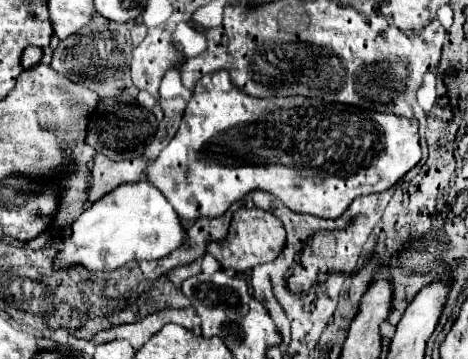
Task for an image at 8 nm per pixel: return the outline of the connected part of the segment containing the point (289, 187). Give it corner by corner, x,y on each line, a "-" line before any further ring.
218,70
196,82
176,136
160,156
148,164
144,178
168,198
182,220
222,216
236,200
252,190
270,192
300,214
338,218
354,198
388,190
418,162
420,144
416,118
350,104
326,104
306,96
256,98
234,86
228,70

